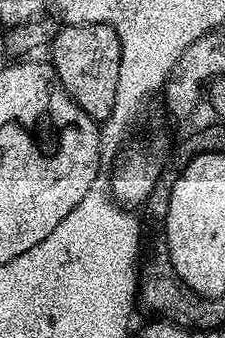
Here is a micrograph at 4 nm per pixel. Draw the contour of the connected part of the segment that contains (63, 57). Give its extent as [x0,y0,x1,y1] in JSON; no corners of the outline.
[50,23,122,123]

